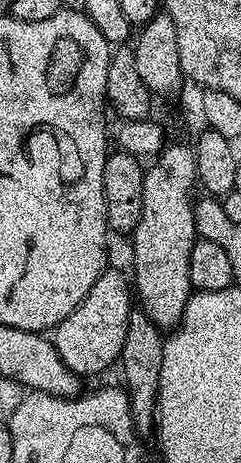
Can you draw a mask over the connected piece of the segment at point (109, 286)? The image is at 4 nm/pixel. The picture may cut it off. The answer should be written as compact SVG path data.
M104 268L103 273L89 287L89 295L60 325L53 330L55 350L61 355L65 367L90 379L94 373L103 373L118 362L125 347L125 335L129 331L129 315L133 308L133 285L119 269Z

